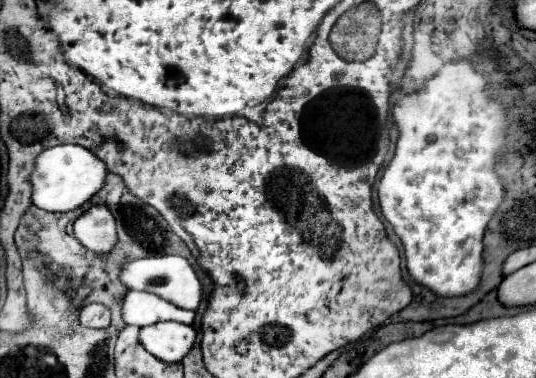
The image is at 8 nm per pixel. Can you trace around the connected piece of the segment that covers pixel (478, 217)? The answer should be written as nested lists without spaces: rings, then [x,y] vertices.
[[[459,62],[445,64],[421,92],[399,100],[393,110],[399,128],[397,152],[379,184],[381,212],[405,246],[411,278],[437,296],[461,296],[479,286],[483,270],[483,232],[503,198],[503,184],[499,184],[499,176],[495,176],[493,170],[495,152],[499,152],[499,144],[503,144],[501,112],[495,104],[487,104],[485,108],[485,94],[473,92],[473,70],[463,68]]]

